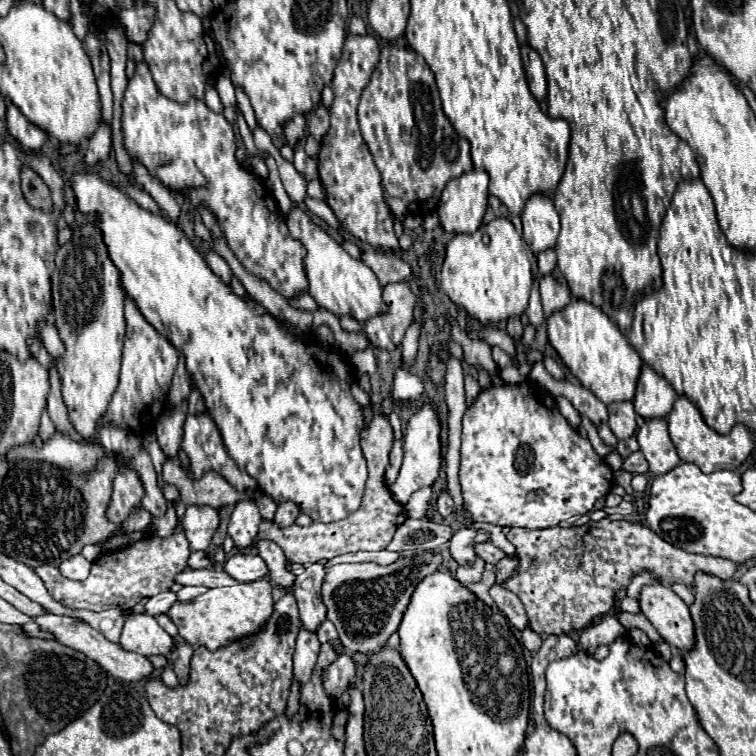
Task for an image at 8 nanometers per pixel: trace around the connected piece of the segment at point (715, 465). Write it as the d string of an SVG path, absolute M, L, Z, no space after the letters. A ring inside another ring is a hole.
M686 397L676 399L674 409L668 415L668 433L670 433L670 439L676 447L680 461L694 463L696 467L700 467L702 473L712 473L718 469L738 469L754 447L750 431L744 425L734 425L728 435L718 435L714 429L710 429L702 421L700 411Z

